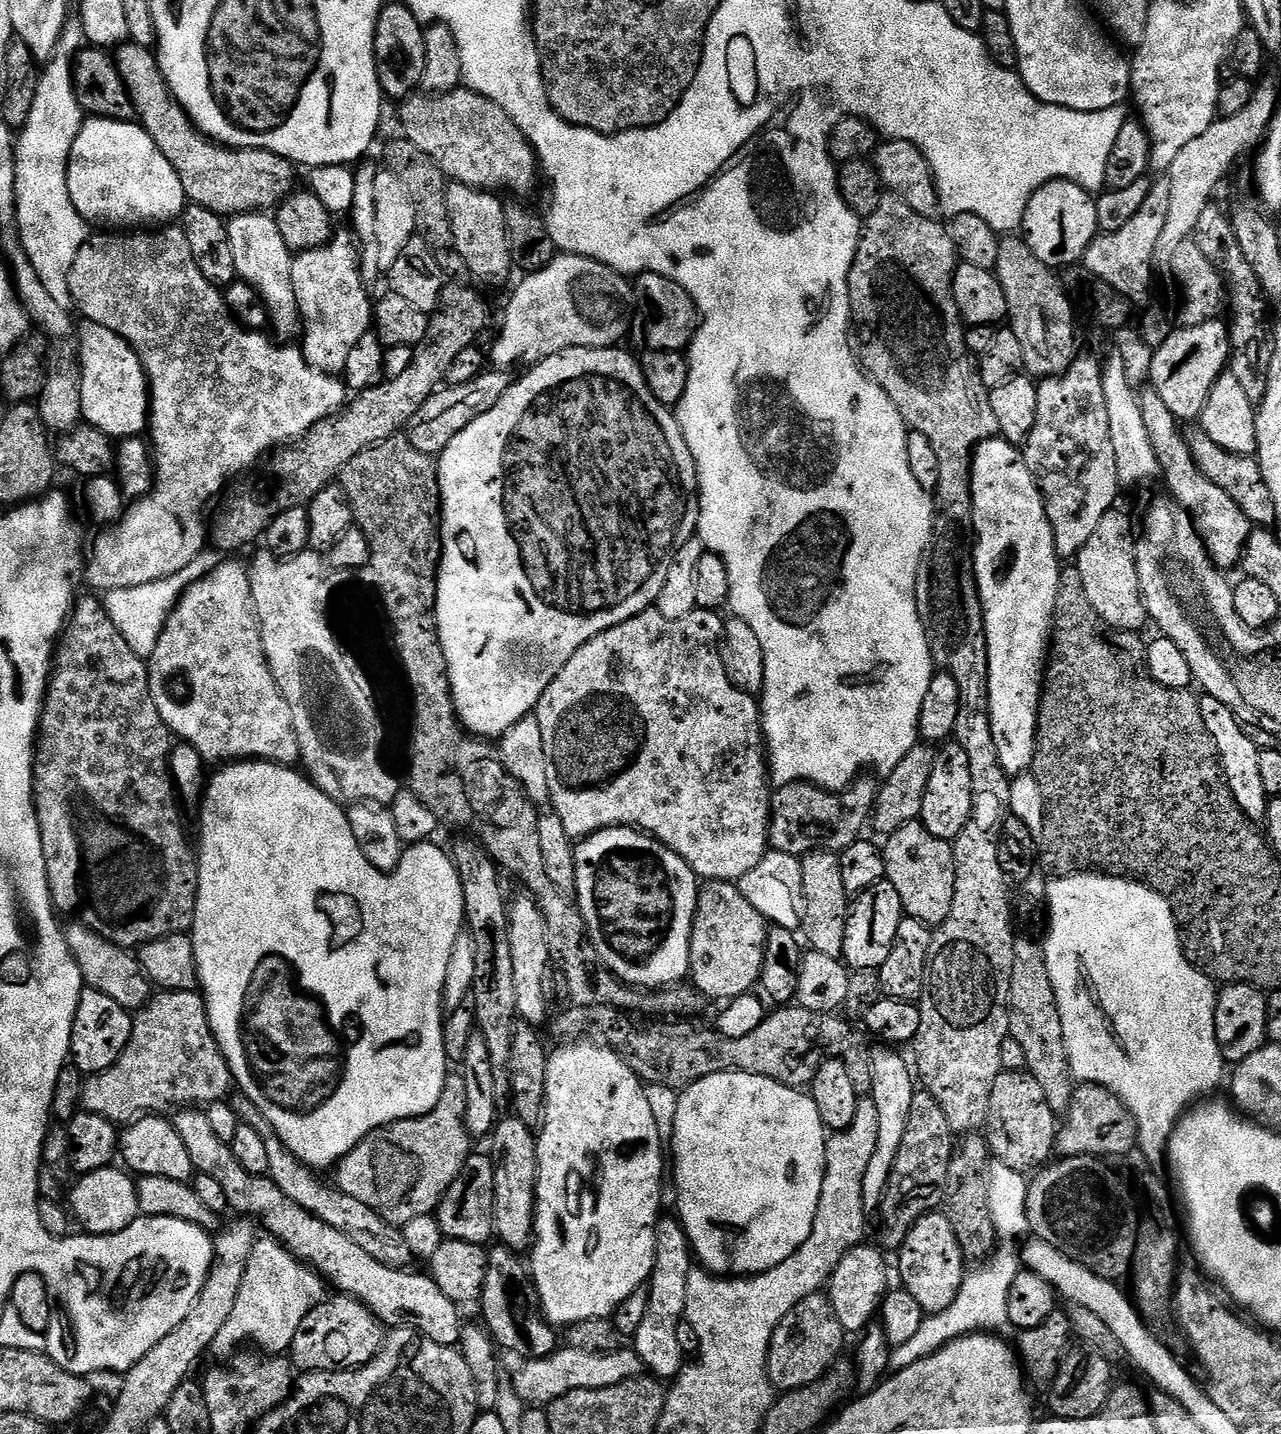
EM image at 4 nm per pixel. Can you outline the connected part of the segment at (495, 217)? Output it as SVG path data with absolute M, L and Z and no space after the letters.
M455 182L447 185L444 197L452 227L451 247L460 255L465 269L488 284L504 284L514 272L512 251L506 234L504 204L499 195L483 188L471 188Z

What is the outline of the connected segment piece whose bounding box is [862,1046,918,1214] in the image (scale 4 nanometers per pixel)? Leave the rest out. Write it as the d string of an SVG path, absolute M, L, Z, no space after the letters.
M884 1046L881 1049L881 1052L871 1053L874 1086L870 1098L874 1106L878 1106L878 1146L870 1158L870 1166L866 1166L866 1178L862 1178L864 1211L868 1214L879 1213L884 1191L890 1182L894 1158L898 1158L898 1146L902 1146L902 1138L906 1135L906 1118L910 1118L910 1102L918 1090L909 1061L907 1064L896 1053L899 1051L891 1047Z

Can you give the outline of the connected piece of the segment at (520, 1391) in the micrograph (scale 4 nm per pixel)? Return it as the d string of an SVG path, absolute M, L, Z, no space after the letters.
M560 1346L546 1358L524 1360L512 1380L518 1398L525 1405L547 1406L574 1390L602 1390L606 1386L618 1386L645 1375L645 1372L644 1362L632 1346L622 1346L610 1354L590 1354L581 1348Z

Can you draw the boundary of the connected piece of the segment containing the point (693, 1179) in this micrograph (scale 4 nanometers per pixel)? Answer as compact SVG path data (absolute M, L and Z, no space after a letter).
M741 1072L710 1074L710 1078L702 1078L683 1089L678 1102L678 1118L674 1118L670 1160L671 1163L672 1160L676 1163L676 1208L680 1211L678 1219L688 1235L688 1242L692 1245L695 1259L707 1271L725 1278L757 1276L759 1272L765 1272L786 1262L786 1258L790 1258L790 1254L794 1254L794 1250L798 1250L798 1246L802 1246L802 1242L810 1238L810 1230L814 1226L814 1214L818 1212L818 1198L822 1198L822 1178L827 1145L826 1129L818 1114L818 1106L814 1106L811 1095L807 1091L779 1084L770 1078Z

